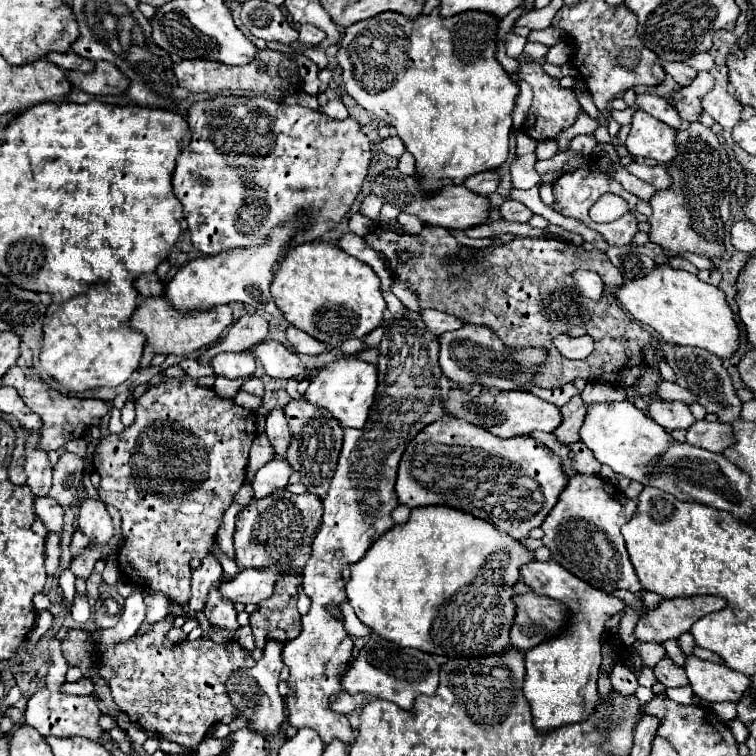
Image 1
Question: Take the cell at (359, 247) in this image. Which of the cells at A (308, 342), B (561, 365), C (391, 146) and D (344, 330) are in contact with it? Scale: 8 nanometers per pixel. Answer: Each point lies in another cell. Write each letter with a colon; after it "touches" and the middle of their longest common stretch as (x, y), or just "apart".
A: apart
B: touches (379, 253)
C: apart
D: touches (363, 262)

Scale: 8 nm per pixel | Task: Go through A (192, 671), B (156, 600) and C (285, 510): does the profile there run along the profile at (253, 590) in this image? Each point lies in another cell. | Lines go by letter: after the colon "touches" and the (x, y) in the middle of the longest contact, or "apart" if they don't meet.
A: apart
B: apart
C: touches (273, 563)

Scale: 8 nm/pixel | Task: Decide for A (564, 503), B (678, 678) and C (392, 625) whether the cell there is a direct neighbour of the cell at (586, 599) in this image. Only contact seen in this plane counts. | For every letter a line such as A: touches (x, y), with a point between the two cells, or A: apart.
A: touches (581, 578)
B: apart
C: touches (522, 566)

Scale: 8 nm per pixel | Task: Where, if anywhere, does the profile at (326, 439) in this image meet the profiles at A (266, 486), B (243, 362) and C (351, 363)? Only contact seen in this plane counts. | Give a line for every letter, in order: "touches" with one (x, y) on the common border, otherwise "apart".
A: touches (289, 463)
B: apart
C: touches (325, 410)

